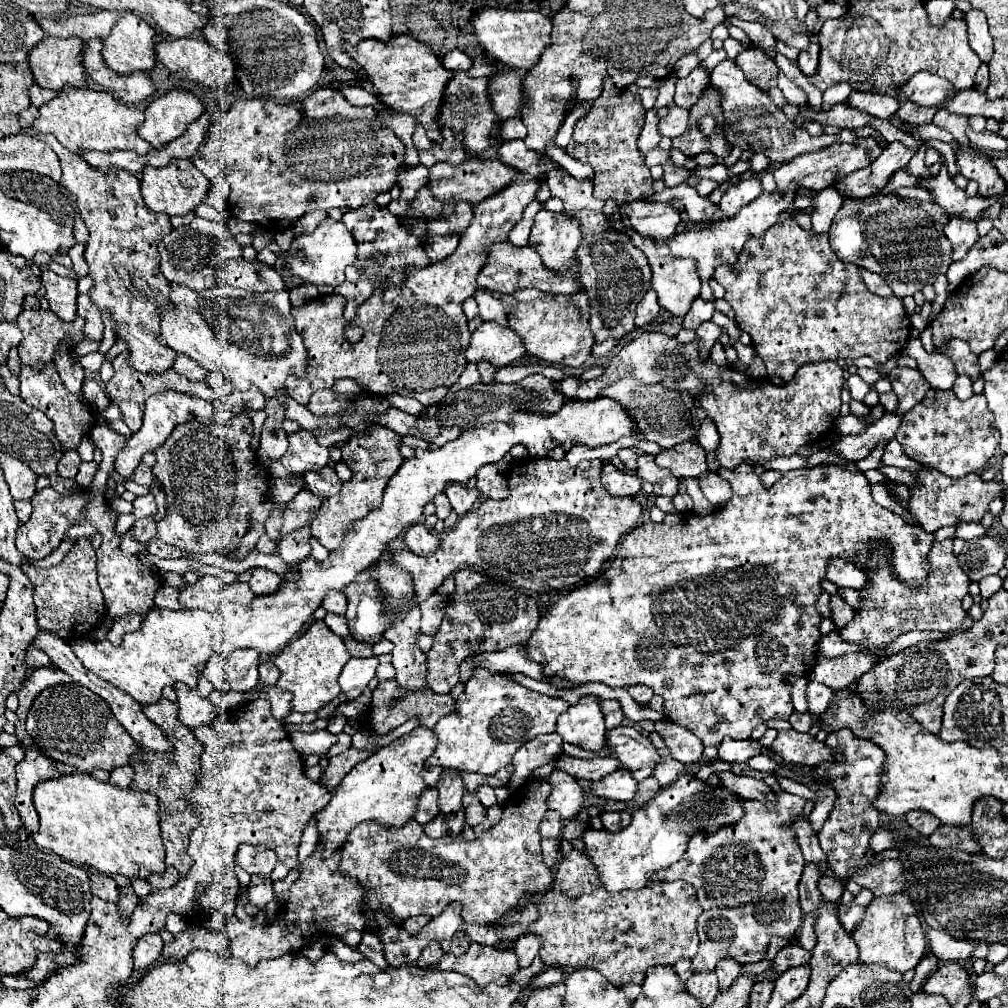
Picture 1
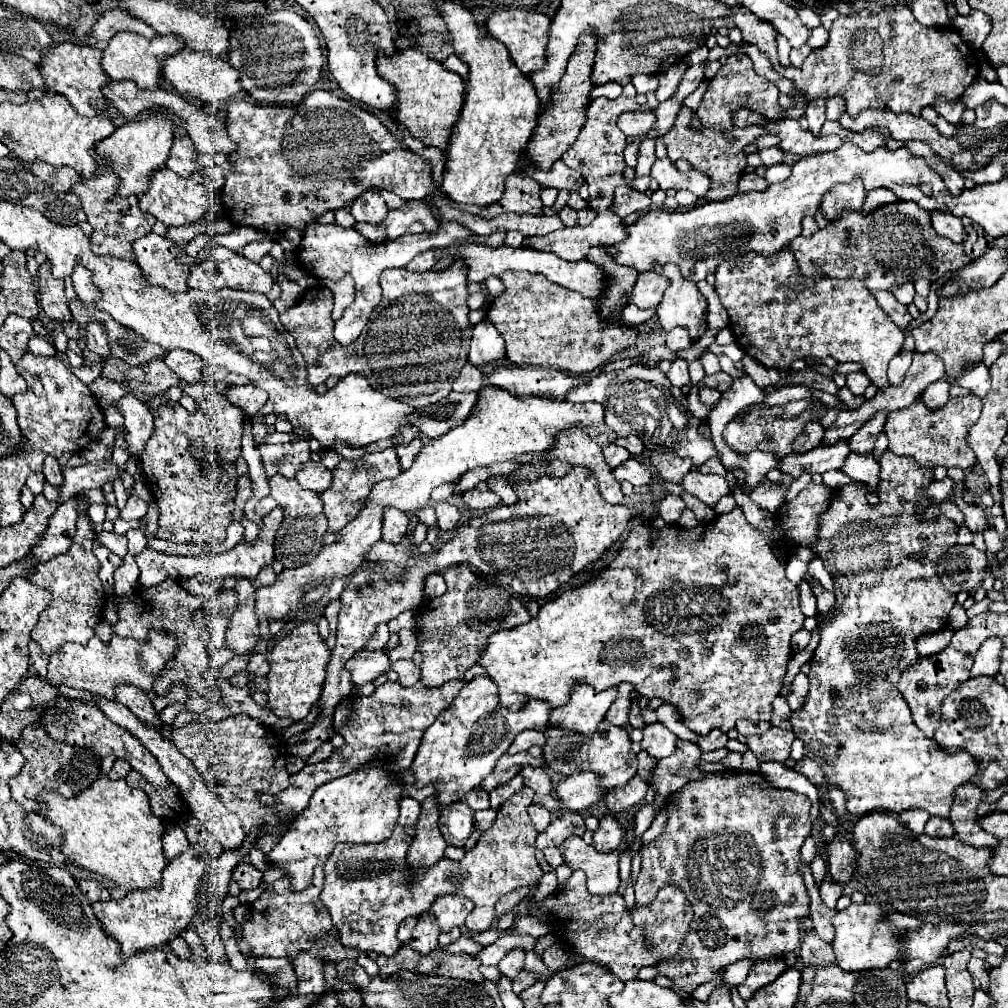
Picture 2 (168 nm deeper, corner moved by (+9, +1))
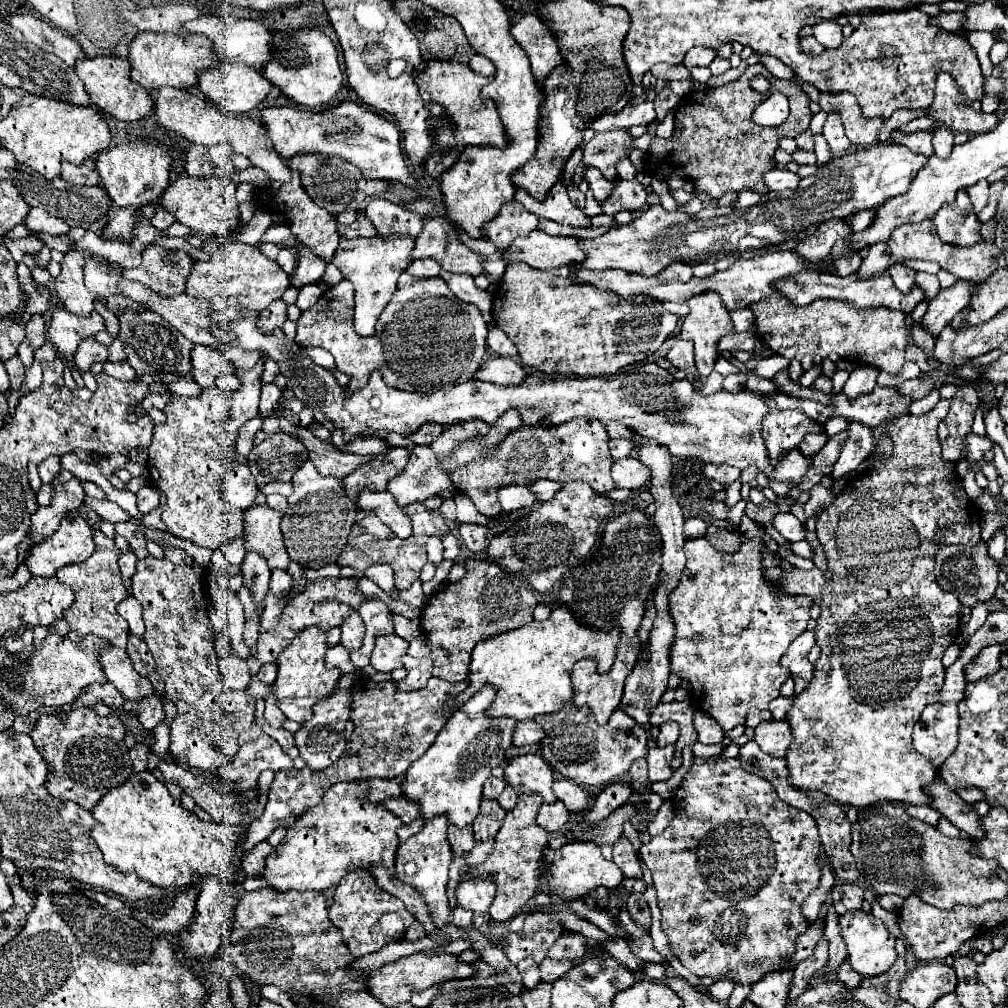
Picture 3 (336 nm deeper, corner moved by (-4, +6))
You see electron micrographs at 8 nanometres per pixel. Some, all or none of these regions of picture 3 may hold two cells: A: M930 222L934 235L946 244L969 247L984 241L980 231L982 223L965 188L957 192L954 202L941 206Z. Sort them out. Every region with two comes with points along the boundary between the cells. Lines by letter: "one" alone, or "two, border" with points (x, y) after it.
A: one

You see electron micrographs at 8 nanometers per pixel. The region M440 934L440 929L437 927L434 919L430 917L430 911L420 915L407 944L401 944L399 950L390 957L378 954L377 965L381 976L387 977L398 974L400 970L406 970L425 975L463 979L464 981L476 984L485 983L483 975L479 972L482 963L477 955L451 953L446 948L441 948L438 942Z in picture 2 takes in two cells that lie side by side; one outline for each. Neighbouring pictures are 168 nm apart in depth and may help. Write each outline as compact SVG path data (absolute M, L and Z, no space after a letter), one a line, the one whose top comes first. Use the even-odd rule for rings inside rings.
M426 911L419 916L407 945L411 947L411 951L415 951L417 954L428 955L430 951L440 947L438 942L440 934L440 929L434 919L430 917L430 911Z
M401 944L399 950L390 957L378 954L377 965L383 977L406 970L425 975L463 979L476 984L485 983L483 975L479 972L482 963L477 955L451 953L441 947L430 951L428 955L420 955L411 951L409 945Z

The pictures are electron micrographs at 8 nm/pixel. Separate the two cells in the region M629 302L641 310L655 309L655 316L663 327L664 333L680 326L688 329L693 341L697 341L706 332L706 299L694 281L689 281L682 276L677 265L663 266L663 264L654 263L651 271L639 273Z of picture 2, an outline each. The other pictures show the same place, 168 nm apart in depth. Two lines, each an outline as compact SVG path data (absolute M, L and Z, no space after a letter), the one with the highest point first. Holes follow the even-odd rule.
M654 263L651 272L663 275L669 281L660 304L655 307L655 316L664 333L680 326L688 329L693 341L699 340L707 328L707 302L696 283L684 278L677 265Z
M647 271L639 273L636 284L629 297L629 302L641 310L655 309L660 304L669 281L663 275Z

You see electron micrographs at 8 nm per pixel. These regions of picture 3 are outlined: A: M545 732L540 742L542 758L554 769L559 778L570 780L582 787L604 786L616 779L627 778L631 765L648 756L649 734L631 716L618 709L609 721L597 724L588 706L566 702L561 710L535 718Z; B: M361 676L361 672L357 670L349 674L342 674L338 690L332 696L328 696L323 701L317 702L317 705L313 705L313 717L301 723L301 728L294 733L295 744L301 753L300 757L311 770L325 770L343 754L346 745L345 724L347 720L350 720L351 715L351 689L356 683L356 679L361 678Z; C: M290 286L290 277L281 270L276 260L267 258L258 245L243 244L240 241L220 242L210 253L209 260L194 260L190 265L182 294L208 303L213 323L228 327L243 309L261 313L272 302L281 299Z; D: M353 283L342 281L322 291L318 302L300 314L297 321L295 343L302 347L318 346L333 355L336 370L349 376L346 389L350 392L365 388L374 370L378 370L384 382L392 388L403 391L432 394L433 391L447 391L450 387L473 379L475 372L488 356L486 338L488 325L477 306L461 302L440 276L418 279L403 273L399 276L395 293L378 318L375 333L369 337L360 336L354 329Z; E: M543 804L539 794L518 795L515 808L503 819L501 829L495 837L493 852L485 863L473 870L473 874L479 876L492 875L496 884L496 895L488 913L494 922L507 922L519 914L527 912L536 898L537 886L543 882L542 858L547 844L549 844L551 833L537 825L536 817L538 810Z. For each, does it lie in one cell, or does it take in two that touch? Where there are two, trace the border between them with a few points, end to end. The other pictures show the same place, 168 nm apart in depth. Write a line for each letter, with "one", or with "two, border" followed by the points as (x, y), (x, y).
A: one
B: one
C: one
D: one
E: one

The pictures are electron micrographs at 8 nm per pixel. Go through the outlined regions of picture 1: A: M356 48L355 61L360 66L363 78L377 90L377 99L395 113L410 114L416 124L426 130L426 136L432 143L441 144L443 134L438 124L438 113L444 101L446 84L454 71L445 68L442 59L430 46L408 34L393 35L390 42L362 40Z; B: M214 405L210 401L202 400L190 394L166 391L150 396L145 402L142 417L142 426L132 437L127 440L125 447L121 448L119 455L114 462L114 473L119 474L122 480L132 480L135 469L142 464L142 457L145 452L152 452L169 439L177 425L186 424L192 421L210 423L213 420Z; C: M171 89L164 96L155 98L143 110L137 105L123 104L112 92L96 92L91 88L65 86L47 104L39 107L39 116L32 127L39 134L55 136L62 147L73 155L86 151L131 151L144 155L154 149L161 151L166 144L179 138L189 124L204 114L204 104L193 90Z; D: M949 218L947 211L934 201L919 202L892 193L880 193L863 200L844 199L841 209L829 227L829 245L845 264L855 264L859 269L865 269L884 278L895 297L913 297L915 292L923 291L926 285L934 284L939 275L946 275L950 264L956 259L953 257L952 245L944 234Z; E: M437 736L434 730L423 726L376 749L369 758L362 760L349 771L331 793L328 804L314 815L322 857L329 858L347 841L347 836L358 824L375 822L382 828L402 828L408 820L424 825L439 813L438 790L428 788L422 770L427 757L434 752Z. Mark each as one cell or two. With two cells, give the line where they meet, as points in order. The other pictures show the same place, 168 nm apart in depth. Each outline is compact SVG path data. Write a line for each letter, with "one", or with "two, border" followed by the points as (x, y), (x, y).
A: one
B: one
C: two, border (144, 110), (142, 121), (136, 128), (136, 132), (152, 148)
D: one
E: two, border (428, 788), (419, 796), (412, 818)

